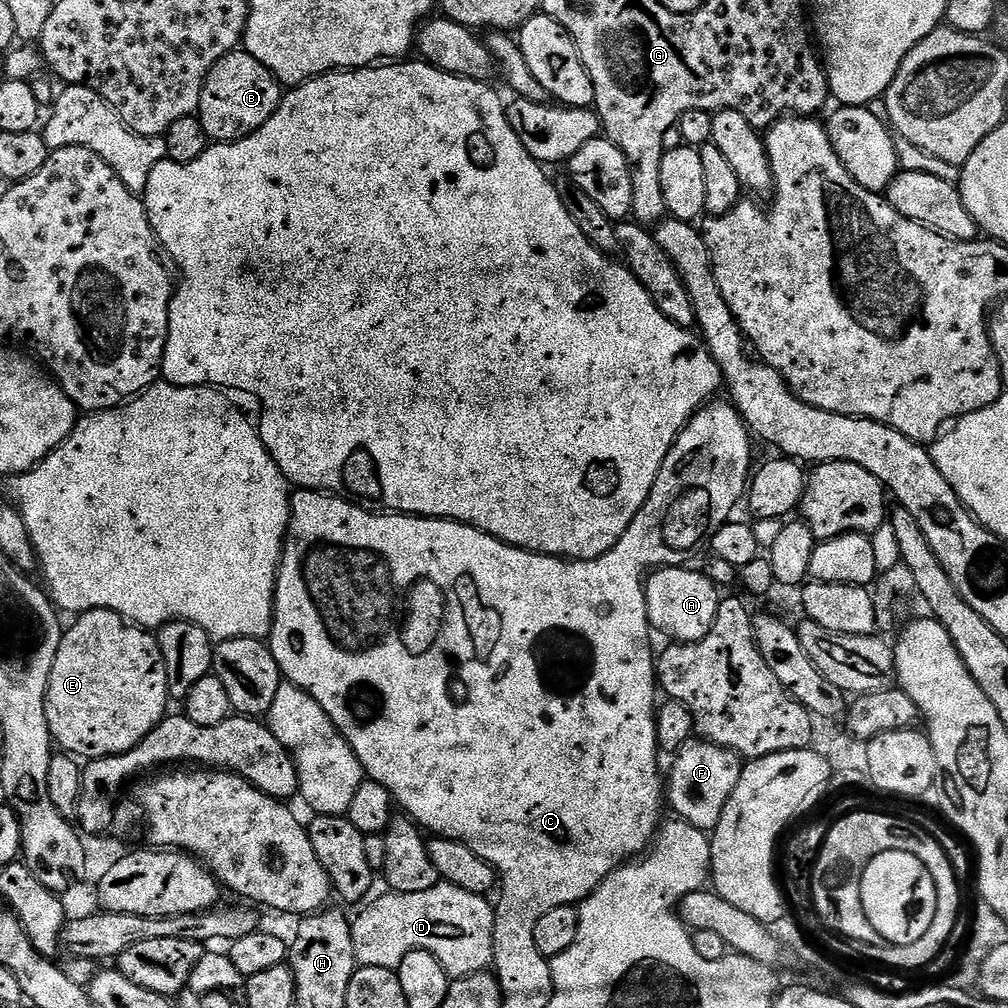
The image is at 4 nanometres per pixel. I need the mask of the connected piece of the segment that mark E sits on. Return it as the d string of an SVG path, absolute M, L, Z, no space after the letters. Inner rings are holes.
M109 608L82 612L73 620L61 635L46 694L53 741L65 753L88 760L129 752L169 711L168 675L160 641Z

